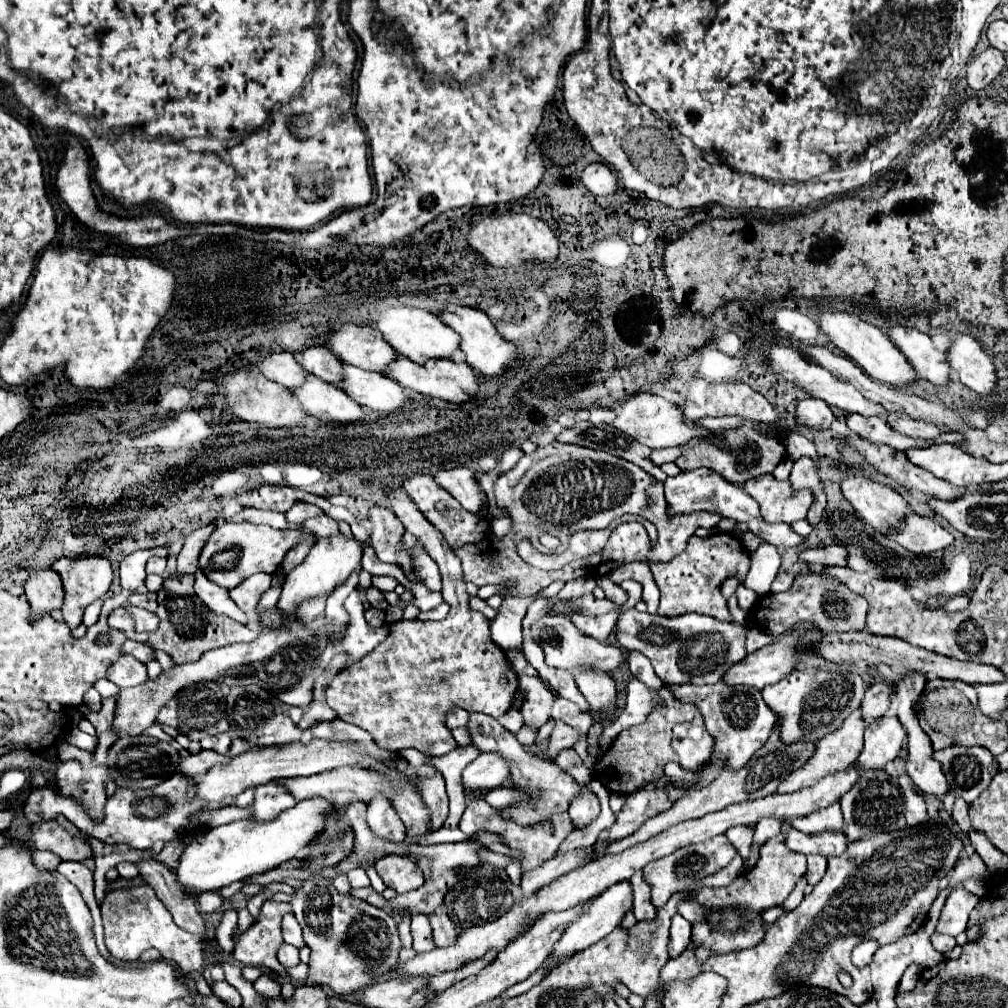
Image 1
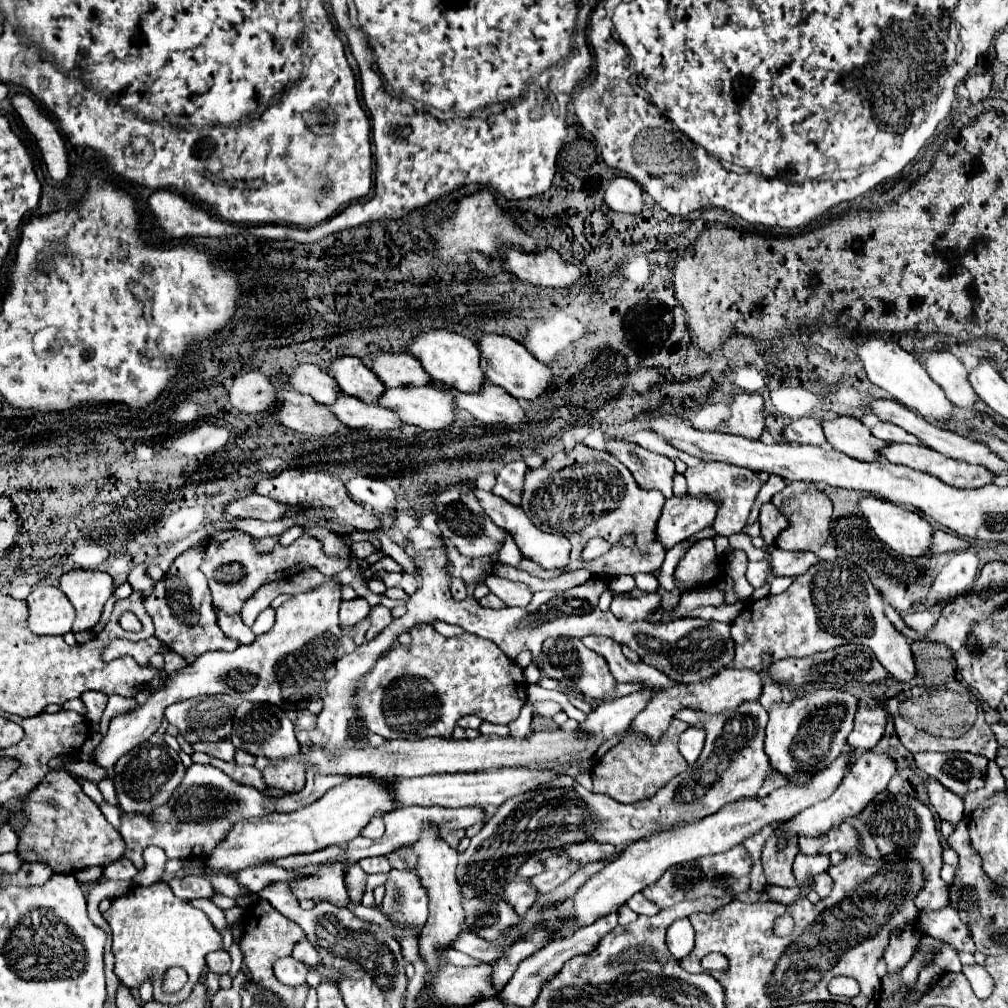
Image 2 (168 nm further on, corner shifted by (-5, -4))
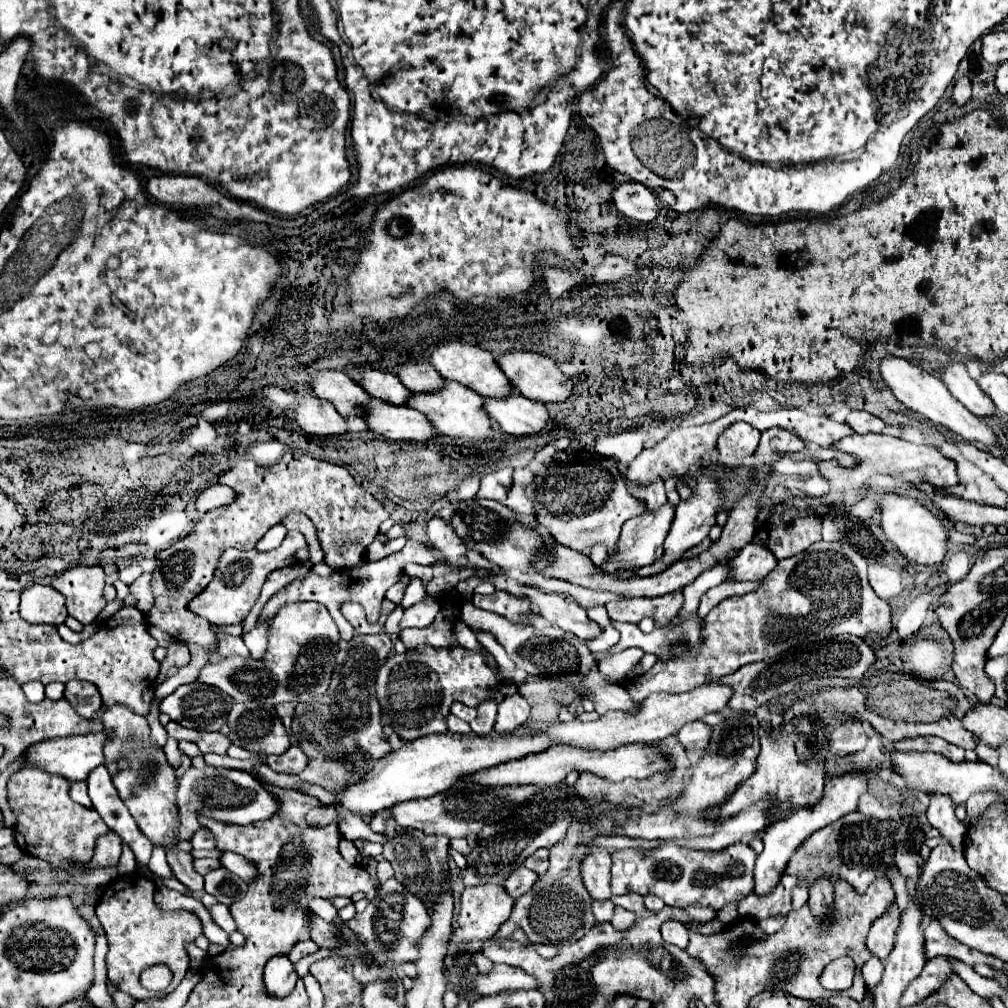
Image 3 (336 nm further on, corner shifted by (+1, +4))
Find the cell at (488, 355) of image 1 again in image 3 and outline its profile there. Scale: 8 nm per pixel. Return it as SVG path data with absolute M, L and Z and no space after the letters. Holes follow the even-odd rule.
M514 351L514 353L504 353L502 357L498 357L498 365L508 375L512 387L528 399L542 401L542 403L560 403L572 395L574 383L556 367L556 363L550 357L544 357L538 353Z

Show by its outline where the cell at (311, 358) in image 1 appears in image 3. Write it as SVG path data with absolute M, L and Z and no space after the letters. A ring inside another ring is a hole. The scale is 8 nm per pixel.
M360 369L362 381L360 385L368 391L370 397L376 397L384 403L390 405L406 405L410 399L410 391L400 383L400 379L392 373L382 373L382 371L374 371L374 369Z

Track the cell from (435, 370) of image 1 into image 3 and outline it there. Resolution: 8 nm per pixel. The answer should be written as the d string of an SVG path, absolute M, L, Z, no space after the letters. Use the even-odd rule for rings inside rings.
M512 393L508 399L488 399L486 411L492 419L510 435L526 437L540 433L548 421L548 409L544 403L526 399L520 393Z

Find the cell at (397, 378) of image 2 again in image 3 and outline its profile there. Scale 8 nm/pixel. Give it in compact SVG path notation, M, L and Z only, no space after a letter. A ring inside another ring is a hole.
M406 363L398 377L412 393L434 393L446 383L430 363Z

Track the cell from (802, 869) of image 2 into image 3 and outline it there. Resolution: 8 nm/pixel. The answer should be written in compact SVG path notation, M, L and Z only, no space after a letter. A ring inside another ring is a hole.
M786 875L780 885L772 891L772 895L754 895L750 893L748 897L740 899L738 913L744 919L766 919L766 917L776 917L776 915L786 915L792 909L792 889L796 887L796 877Z

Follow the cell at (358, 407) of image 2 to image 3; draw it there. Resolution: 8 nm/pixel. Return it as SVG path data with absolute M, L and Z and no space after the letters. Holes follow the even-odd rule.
M372 399L366 407L366 425L370 431L392 439L392 441L428 441L438 431L426 415L412 407L392 407L390 403L380 403Z

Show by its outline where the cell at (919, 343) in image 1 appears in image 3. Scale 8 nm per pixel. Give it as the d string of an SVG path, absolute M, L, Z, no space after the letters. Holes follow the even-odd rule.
M954 363L944 369L940 375L948 391L976 417L994 417L996 405L994 401L978 387L978 383L968 375L964 363Z

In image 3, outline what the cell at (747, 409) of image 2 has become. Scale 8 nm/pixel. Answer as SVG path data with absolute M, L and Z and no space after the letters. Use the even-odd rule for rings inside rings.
M734 423L728 431L724 431L718 439L718 463L728 471L736 471L742 467L742 459L752 455L758 447L760 431L750 427L748 423Z

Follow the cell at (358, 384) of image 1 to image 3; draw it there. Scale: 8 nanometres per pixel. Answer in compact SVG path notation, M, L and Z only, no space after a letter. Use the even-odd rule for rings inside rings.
M446 381L444 391L438 391L438 395L412 395L412 399L408 399L408 407L414 407L422 411L424 415L428 415L428 419L432 419L432 425L442 435L450 435L456 439L472 441L472 443L482 443L482 441L494 439L494 421L484 411L484 401L486 399L478 395L476 391L456 381Z

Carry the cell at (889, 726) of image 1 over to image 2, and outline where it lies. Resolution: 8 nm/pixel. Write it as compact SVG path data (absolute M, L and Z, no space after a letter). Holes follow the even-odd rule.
M878 749L856 751L856 761L848 769L848 775L842 779L838 789L830 795L830 799L820 801L814 807L808 807L806 811L798 813L790 823L782 825L776 833L786 831L790 835L820 835L822 831L828 831L830 827L842 823L846 817L858 815L866 807L866 803L876 797L876 793L880 793L888 787L888 781L896 773L896 769L898 769L896 761L886 751L878 751Z

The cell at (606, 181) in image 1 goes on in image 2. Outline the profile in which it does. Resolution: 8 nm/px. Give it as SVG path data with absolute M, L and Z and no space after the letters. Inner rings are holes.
M616 177L606 183L604 201L612 211L620 213L640 213L644 209L642 189L626 177Z

